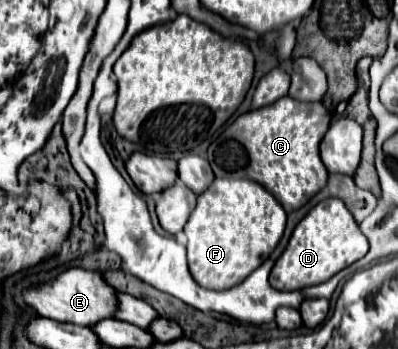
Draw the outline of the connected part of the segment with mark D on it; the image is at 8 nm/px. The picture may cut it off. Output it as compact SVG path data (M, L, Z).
M337 200L319 202L293 230L291 240L271 270L271 286L277 290L299 290L329 280L333 274L363 258L369 250L369 242L359 230L353 214Z

